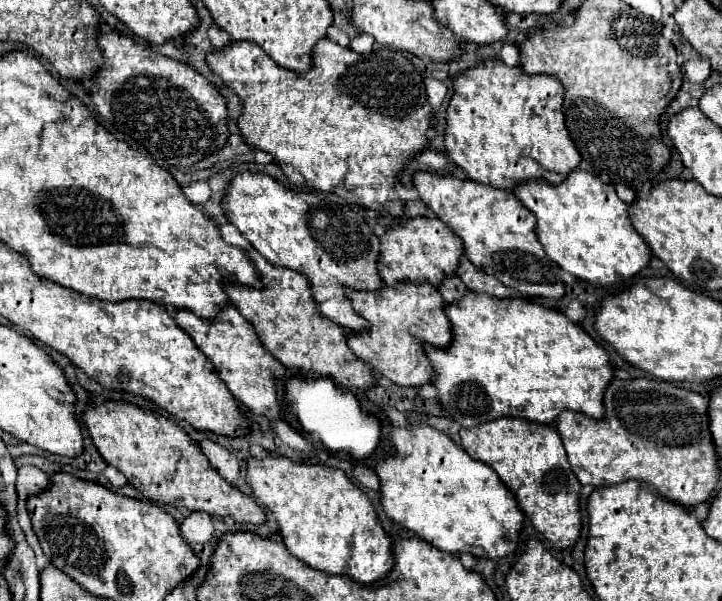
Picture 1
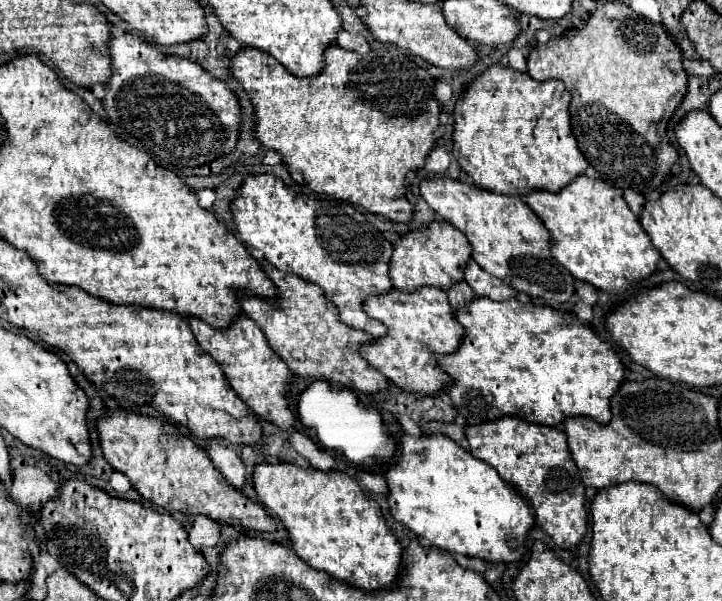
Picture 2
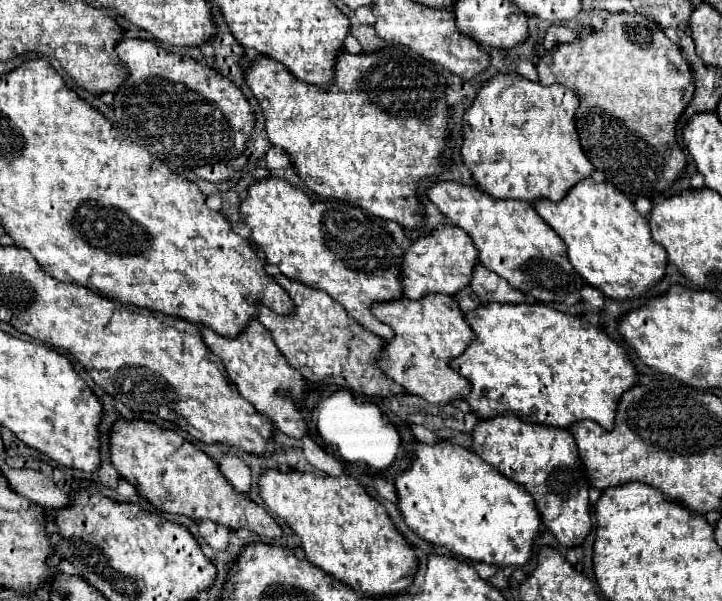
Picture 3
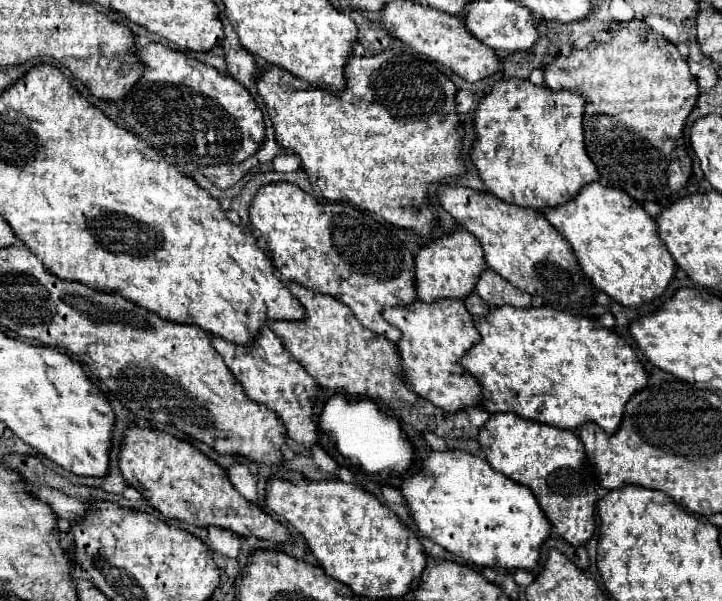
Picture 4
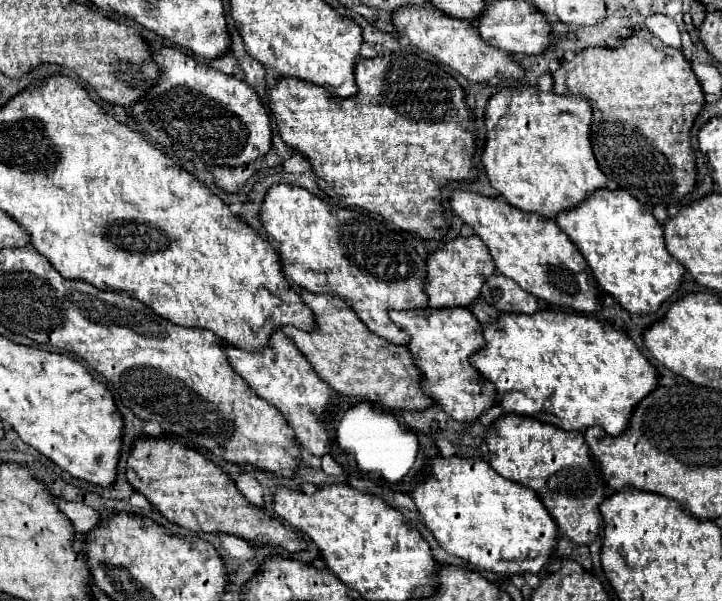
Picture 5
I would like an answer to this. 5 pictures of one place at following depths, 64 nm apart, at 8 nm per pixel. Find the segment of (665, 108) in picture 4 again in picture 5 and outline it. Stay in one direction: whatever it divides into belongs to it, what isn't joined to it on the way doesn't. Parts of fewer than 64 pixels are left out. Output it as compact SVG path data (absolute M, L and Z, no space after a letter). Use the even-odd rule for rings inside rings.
M634 28L632 36L626 38L626 46L616 48L586 48L578 52L570 62L560 62L558 70L552 74L554 92L576 94L592 104L592 126L590 144L600 170L622 190L628 190L642 204L676 206L676 202L694 190L696 184L696 156L690 148L690 128L694 118L702 110L704 92L696 80L690 62L684 58L682 50L666 46L646 28Z

